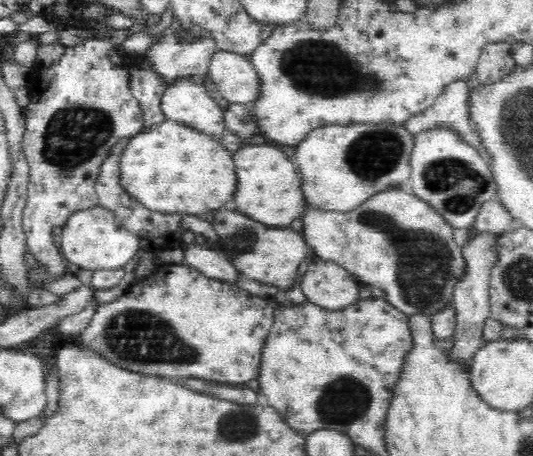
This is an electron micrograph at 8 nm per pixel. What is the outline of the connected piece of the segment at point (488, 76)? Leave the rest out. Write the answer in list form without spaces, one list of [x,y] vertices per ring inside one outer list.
[[[492,41],[482,47],[477,58],[475,74],[478,75],[480,84],[494,84],[495,81],[502,80],[515,64],[510,43]]]

